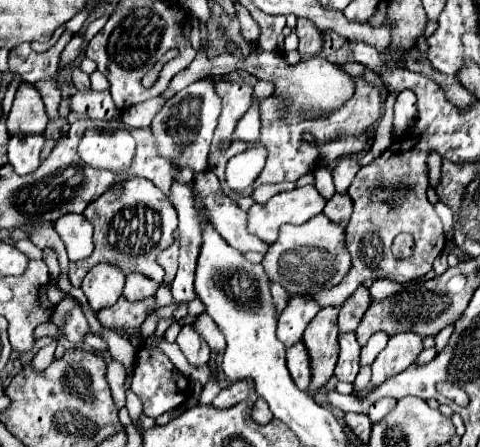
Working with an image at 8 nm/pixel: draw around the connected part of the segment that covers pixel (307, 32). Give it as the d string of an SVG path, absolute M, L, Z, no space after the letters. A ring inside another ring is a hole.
M300 17L298 25L296 25L296 35L300 39L298 51L300 51L302 59L316 57L322 51L322 35L318 29L314 29L314 25L310 25L310 21Z

